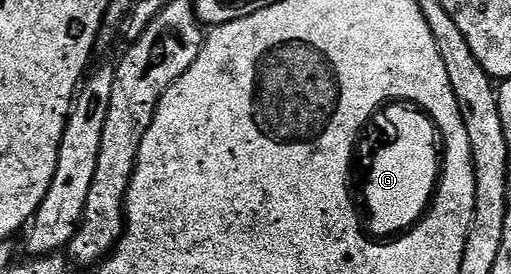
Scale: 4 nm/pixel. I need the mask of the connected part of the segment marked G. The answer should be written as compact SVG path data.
M400 94L376 98L376 102L369 107L368 114L364 115L352 146L351 208L355 209L359 235L367 242L378 245L391 245L392 242L398 242L408 234L418 231L418 228L421 228L428 219L430 210L434 209L445 177L445 170L438 170L438 168L446 168L447 148L445 131L436 132L434 134L436 140L432 144L430 128L441 128L437 116L434 116L421 101Z

